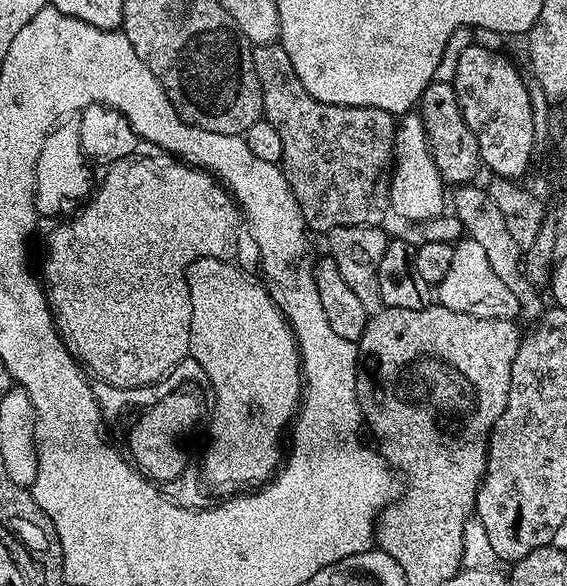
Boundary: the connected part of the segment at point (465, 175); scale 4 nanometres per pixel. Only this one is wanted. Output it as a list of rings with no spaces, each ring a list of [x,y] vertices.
[[[439,80],[431,82],[418,101],[416,111],[424,122],[430,153],[443,181],[450,186],[469,185],[477,181],[478,171],[483,171],[484,168],[480,158],[480,146],[476,142],[476,134],[468,130],[468,122],[464,122],[464,114],[460,110],[453,83]]]

